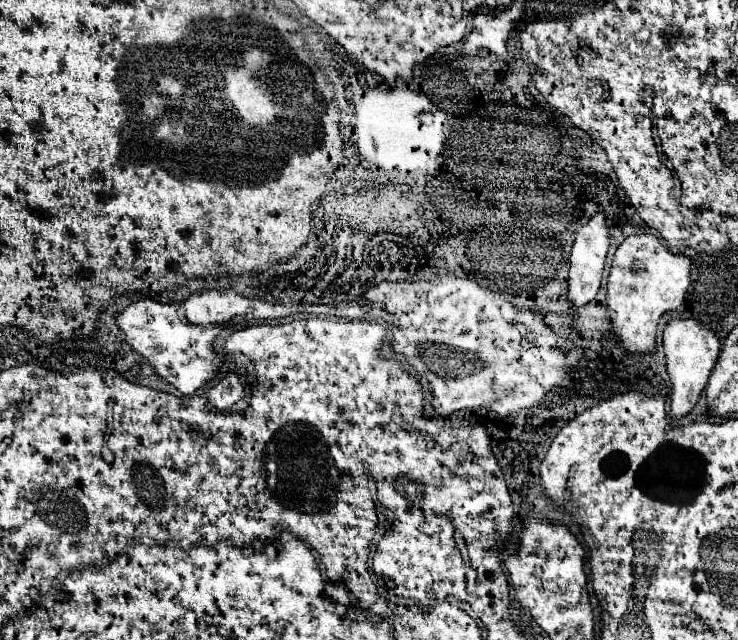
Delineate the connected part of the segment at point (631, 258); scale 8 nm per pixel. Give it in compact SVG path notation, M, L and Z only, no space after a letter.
M631 235L627 237L611 263L607 279L607 307L613 321L613 331L621 339L623 347L631 353L653 353L655 331L665 311L677 309L691 285L691 259L687 255L675 255L655 235Z

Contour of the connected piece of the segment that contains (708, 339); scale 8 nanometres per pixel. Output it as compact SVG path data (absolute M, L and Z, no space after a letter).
M673 317L663 333L663 349L667 357L667 373L673 385L671 393L671 417L687 415L697 403L707 379L719 359L721 341L713 329L695 317Z

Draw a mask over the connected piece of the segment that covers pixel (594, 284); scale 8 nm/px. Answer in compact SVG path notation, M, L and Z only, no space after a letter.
M597 211L589 221L587 225L583 225L579 231L577 231L577 237L575 237L575 243L573 243L573 251L571 251L571 263L569 263L569 301L573 301L573 305L581 307L589 301L595 299L597 291L599 291L599 285L601 285L601 279L603 279L603 267L605 267L605 261L607 261L607 251L609 251L609 225L607 225L607 217L605 217L605 211Z

